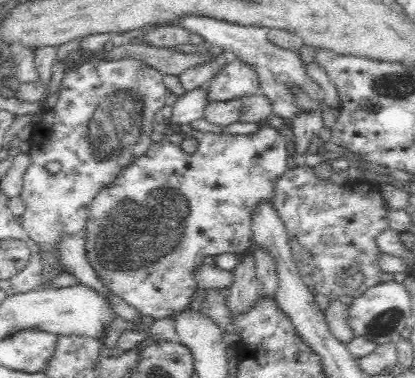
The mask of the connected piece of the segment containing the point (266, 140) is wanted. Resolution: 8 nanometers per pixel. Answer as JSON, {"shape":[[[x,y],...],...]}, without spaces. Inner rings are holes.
{"shape":[[[260,124],[256,132],[248,135],[224,134],[218,132],[202,132],[196,129],[188,133],[181,134],[179,131],[166,135],[165,139],[160,142],[152,142],[148,151],[134,160],[128,168],[125,168],[120,176],[114,180],[102,192],[92,200],[88,219],[85,225],[85,248],[88,259],[96,273],[102,278],[103,284],[112,291],[114,295],[124,299],[128,305],[136,308],[139,313],[146,313],[162,319],[164,317],[174,317],[181,311],[184,311],[190,305],[196,294],[196,272],[199,267],[204,264],[202,259],[207,255],[218,255],[221,253],[235,253],[244,255],[247,249],[251,247],[253,242],[252,218],[255,211],[262,204],[270,204],[275,197],[275,183],[280,180],[280,177],[288,171],[288,153],[286,153],[286,141],[280,135],[280,130],[275,129],[267,124]],[[185,138],[195,138],[197,140],[197,148],[194,153],[187,154],[181,147],[182,141]]]}

